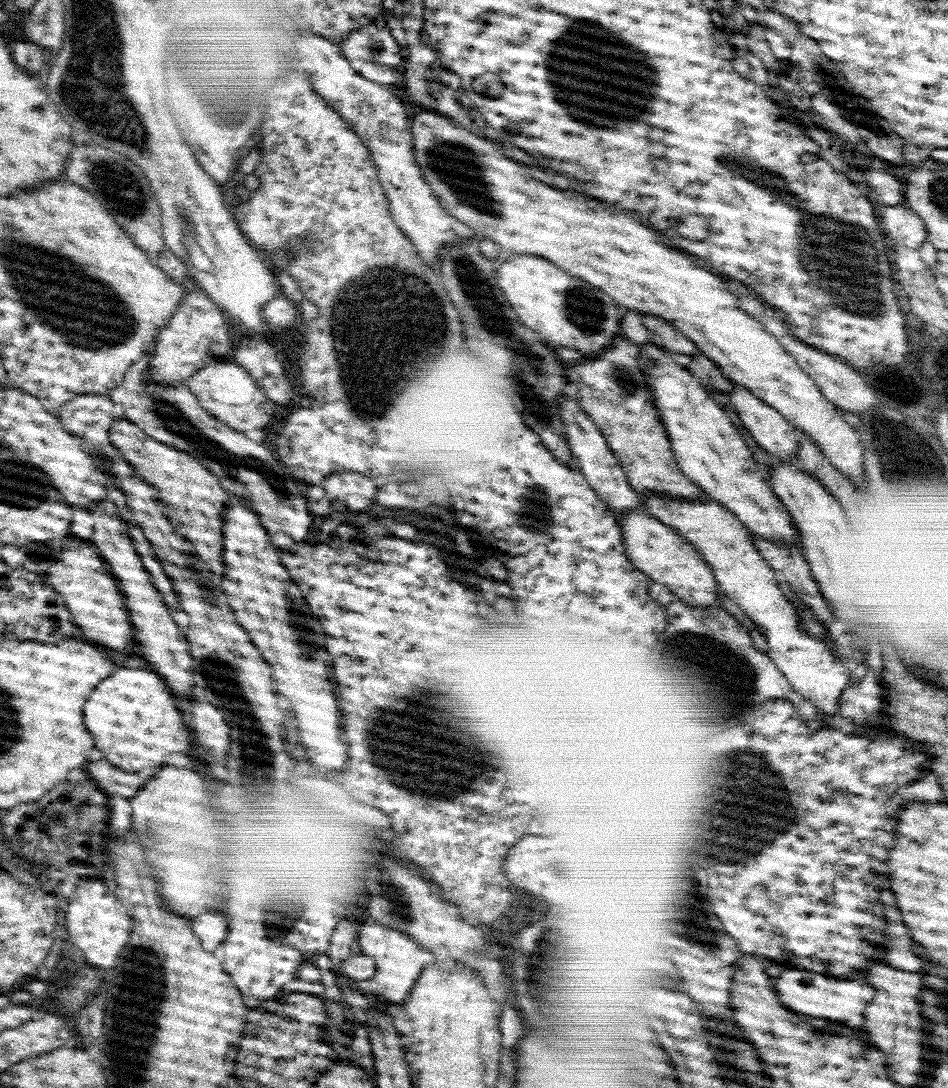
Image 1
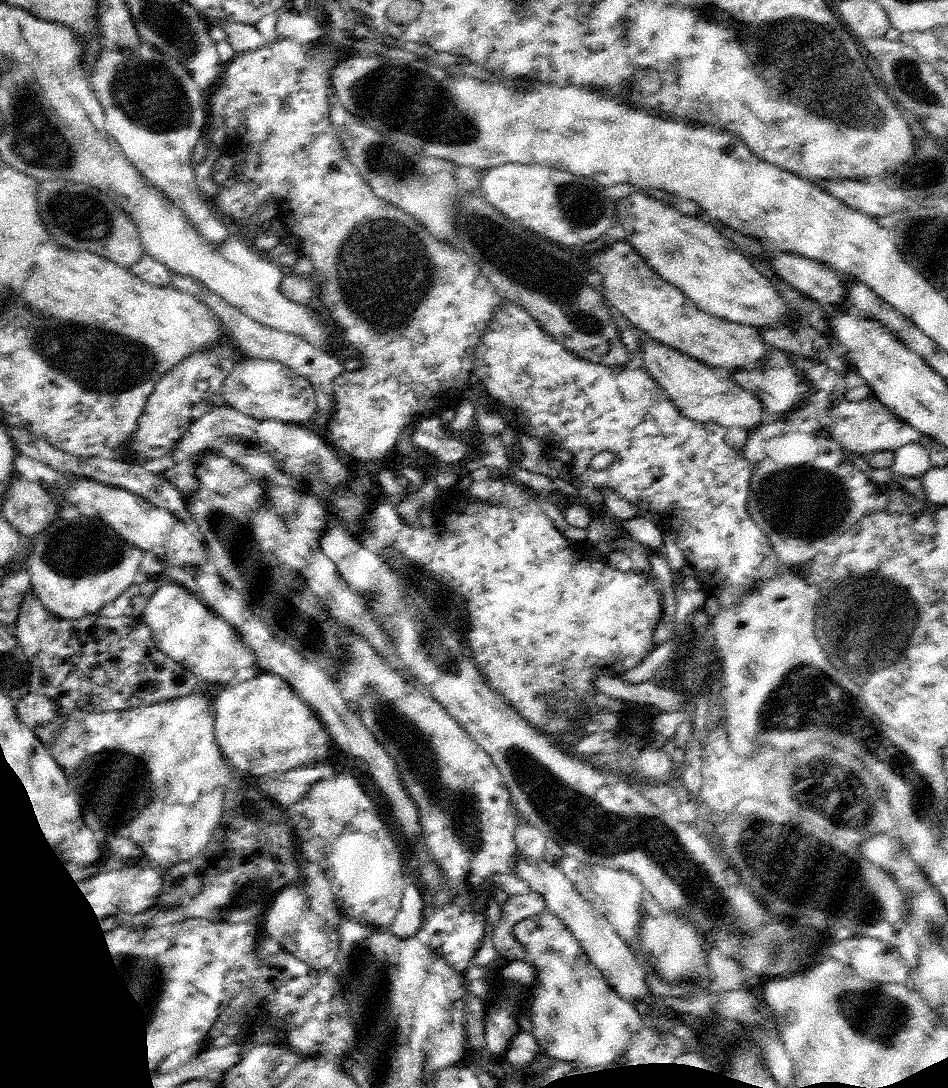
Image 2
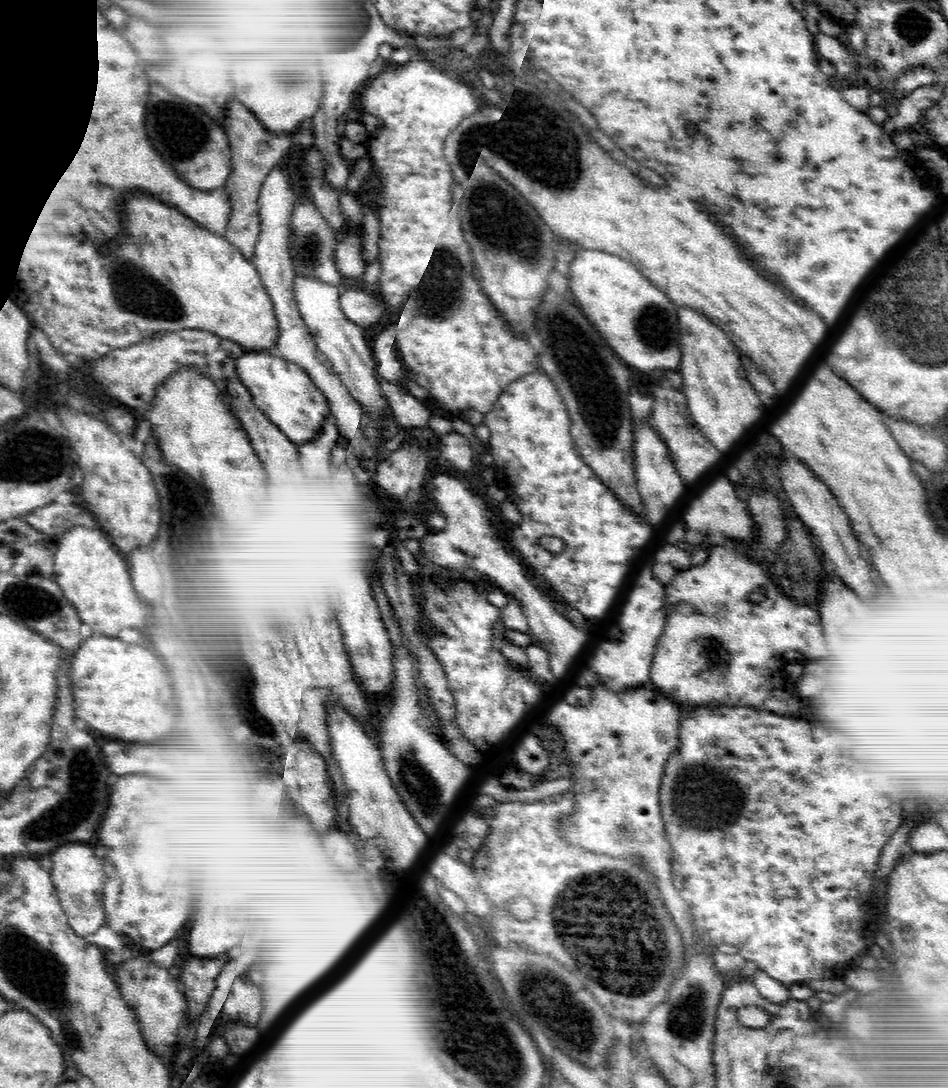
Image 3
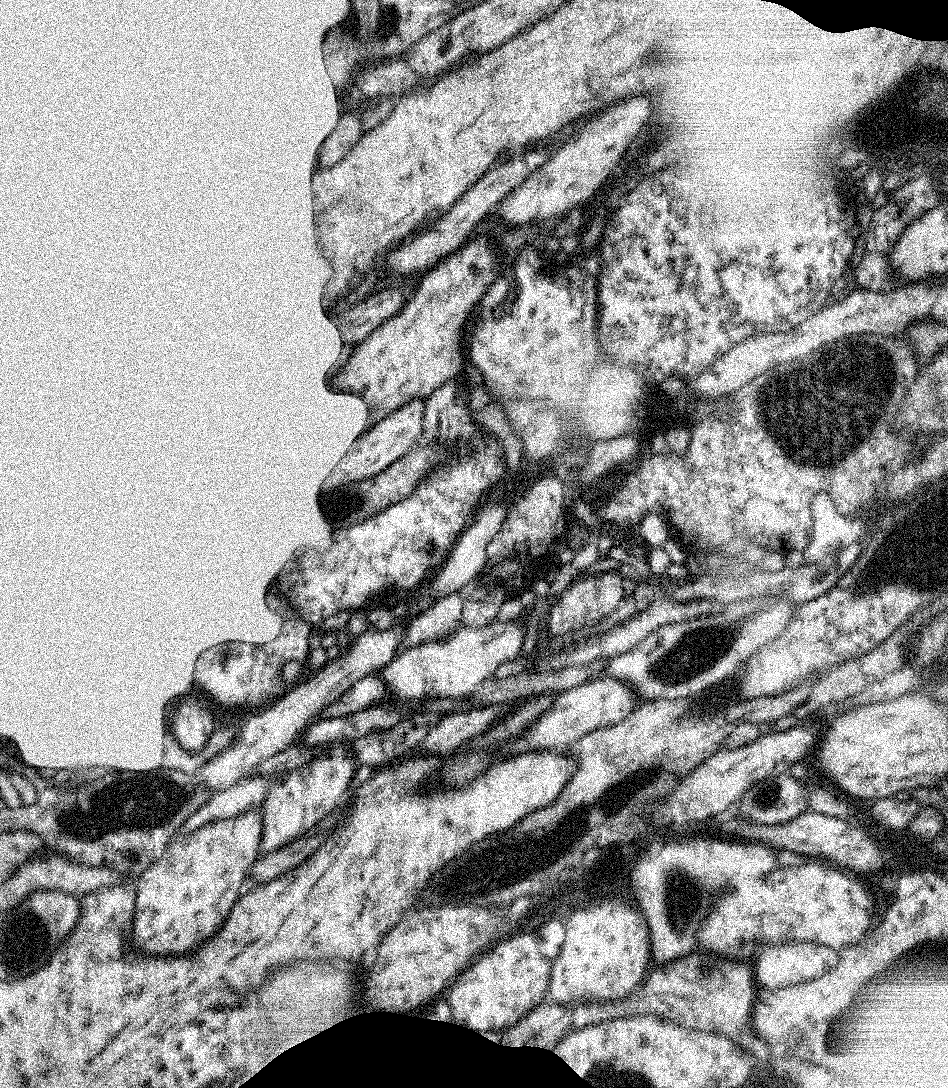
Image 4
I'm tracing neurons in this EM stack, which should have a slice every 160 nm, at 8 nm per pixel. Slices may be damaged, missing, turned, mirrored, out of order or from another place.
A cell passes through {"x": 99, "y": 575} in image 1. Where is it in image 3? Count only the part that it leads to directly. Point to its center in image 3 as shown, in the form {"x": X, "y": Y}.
{"x": 97, "y": 581}

